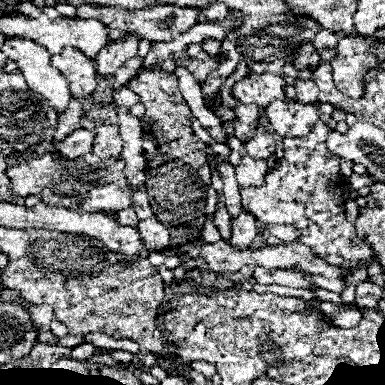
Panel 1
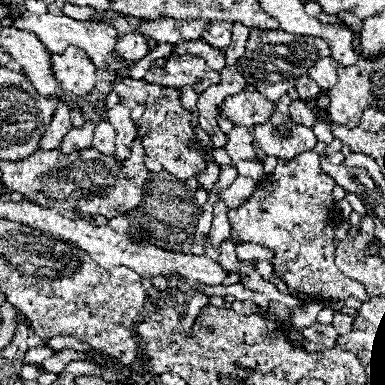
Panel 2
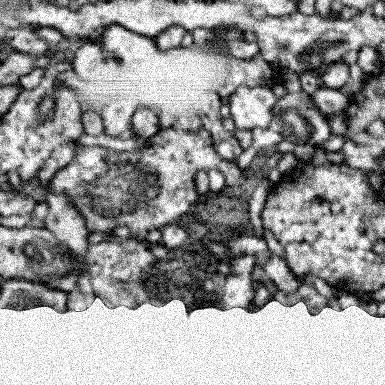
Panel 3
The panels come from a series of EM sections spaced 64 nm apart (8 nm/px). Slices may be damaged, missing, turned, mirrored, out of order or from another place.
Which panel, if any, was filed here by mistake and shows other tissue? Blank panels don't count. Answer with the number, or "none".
none

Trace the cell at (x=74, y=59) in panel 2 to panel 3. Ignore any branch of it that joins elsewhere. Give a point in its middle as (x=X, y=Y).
(x=92, y=64)

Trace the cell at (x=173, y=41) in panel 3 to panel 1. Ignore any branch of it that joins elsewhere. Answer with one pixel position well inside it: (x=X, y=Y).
(x=111, y=57)

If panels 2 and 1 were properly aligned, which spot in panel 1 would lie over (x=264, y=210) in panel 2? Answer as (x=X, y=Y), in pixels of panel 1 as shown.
(x=277, y=189)

